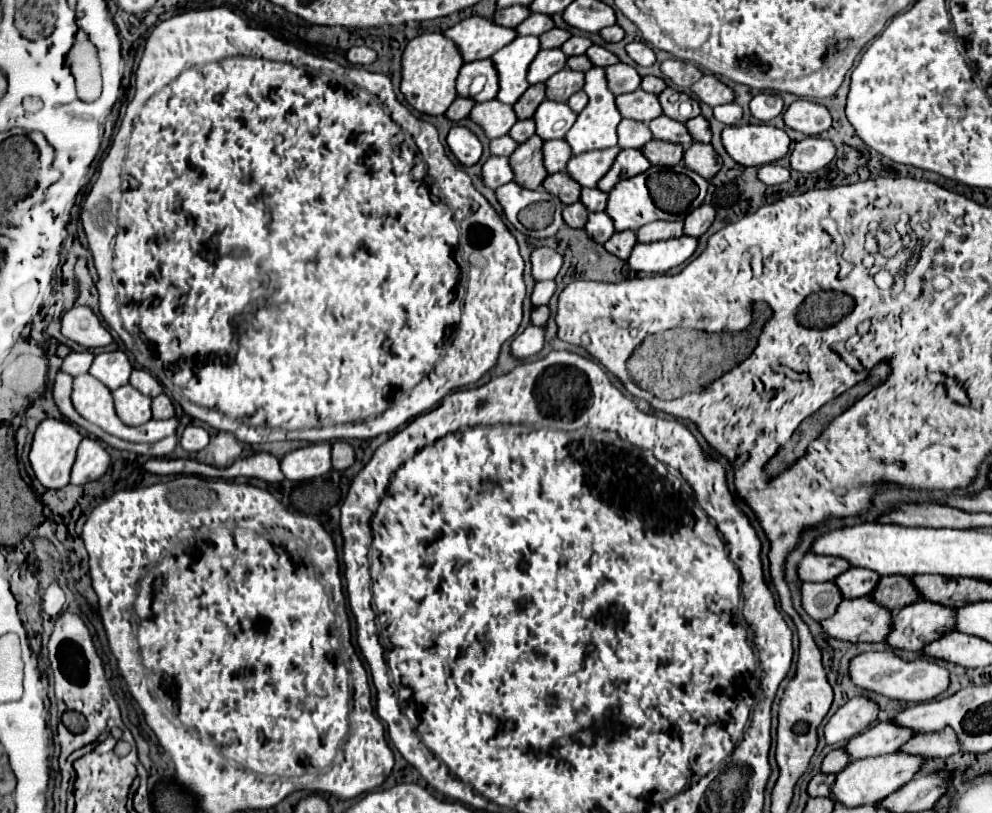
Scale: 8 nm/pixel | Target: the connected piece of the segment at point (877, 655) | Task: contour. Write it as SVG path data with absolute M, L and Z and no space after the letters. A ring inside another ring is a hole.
M888 650L888 652L866 652L866 654L860 654L860 656L854 656L850 660L848 674L850 674L850 680L856 686L860 686L864 690L870 690L870 692L876 692L876 694L882 694L886 698L904 700L904 702L934 700L950 684L948 672L942 666L934 664L932 660L918 658L918 660L906 662L906 660L898 658L892 650Z

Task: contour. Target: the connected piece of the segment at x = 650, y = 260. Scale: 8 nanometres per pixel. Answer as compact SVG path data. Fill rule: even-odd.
M680 236L680 238L672 238L672 240L636 244L626 262L636 272L662 274L662 272L668 272L670 268L686 262L694 254L696 242L698 242L698 238Z

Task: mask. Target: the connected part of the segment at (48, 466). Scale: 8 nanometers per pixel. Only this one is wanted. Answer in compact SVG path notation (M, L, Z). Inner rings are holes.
M48 418L44 422L40 422L40 426L34 432L34 440L30 446L30 466L34 470L36 480L48 488L48 490L60 490L68 484L70 480L70 468L74 464L74 456L78 450L78 444L82 440L82 434L68 422L64 420L56 420L56 418Z

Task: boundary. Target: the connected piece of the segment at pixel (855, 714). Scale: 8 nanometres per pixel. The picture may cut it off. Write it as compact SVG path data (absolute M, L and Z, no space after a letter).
M858 696L838 708L824 726L826 744L840 744L866 730L878 716L878 704Z

